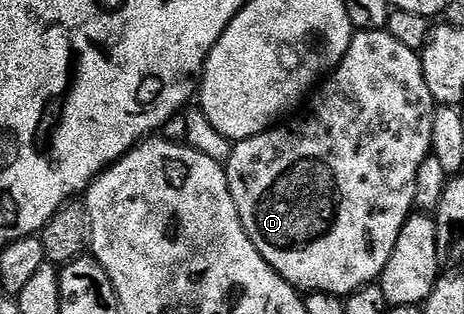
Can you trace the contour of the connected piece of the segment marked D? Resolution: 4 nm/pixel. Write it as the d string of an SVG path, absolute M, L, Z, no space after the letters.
M364 29L351 36L350 46L344 59L321 82L309 105L310 110L307 111L306 117L295 116L289 123L279 124L252 139L237 142L231 148L230 160L225 162L224 168L232 191L232 199L240 211L240 223L244 223L244 231L248 239L252 239L256 251L264 255L266 262L289 285L293 285L299 291L335 293L336 296L345 298L355 293L357 289L362 289L381 278L384 267L392 255L392 247L396 247L396 239L400 239L400 227L404 227L411 213L415 212L416 175L420 171L420 163L424 163L424 159L431 156L432 119L436 103L432 99L432 91L428 91L428 83L424 83L421 56L415 50L404 47L404 43L392 39L390 33L380 29Z

